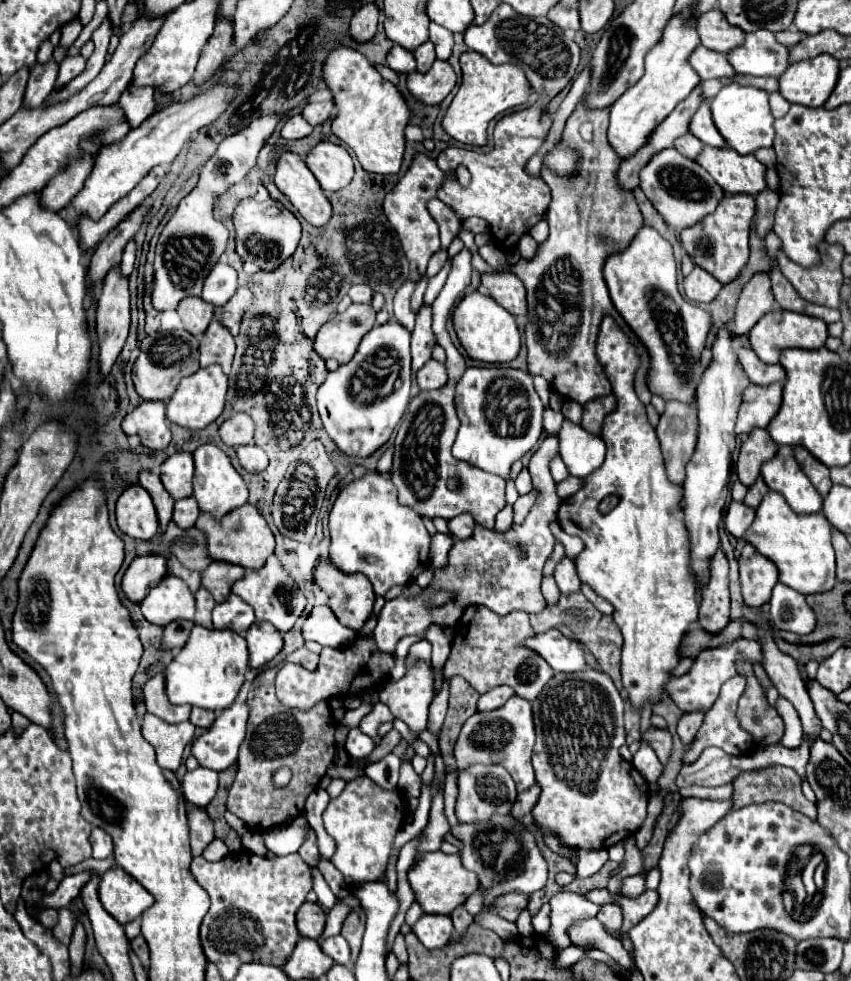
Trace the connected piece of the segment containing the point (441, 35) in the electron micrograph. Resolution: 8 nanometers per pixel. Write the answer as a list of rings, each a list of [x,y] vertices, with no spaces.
[[[437,23],[429,25],[429,33],[437,51],[437,59],[449,59],[451,49],[453,49],[453,33]]]

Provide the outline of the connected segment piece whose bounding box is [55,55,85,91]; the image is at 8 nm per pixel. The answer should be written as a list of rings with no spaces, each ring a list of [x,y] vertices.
[[[73,55],[73,57],[65,57],[59,65],[59,77],[57,77],[57,85],[55,85],[55,91],[57,89],[63,89],[67,85],[67,81],[75,79],[75,75],[83,73],[85,69],[85,59],[81,55]]]

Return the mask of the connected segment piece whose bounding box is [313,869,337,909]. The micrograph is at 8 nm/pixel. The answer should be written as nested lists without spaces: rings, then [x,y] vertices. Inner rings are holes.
[[[313,869],[313,883],[315,883],[313,891],[315,891],[317,897],[319,897],[319,905],[323,905],[325,909],[331,909],[331,907],[337,903],[337,897],[335,897],[333,891],[329,889],[329,885],[325,883],[325,879],[323,879],[323,875],[319,873],[319,869]]]

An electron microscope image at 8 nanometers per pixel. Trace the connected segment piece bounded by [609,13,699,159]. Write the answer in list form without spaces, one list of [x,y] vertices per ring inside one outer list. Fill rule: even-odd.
[[[681,13],[671,17],[663,31],[663,39],[647,53],[645,75],[637,85],[627,89],[615,105],[611,105],[611,125],[609,125],[609,145],[621,157],[633,157],[643,145],[647,145],[651,133],[657,125],[683,101],[699,83],[699,75],[687,65],[687,57],[699,47],[699,35],[695,33],[695,19],[691,13]]]

